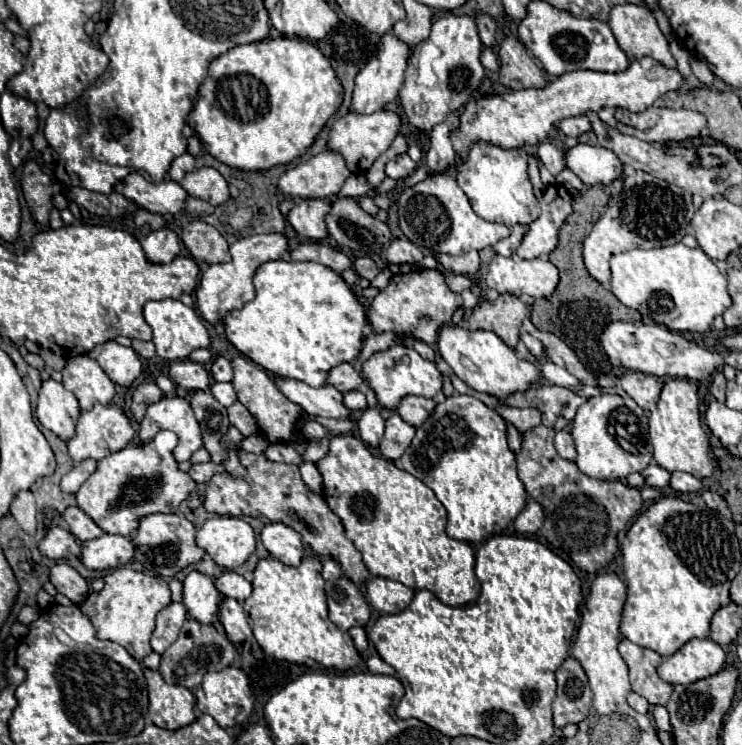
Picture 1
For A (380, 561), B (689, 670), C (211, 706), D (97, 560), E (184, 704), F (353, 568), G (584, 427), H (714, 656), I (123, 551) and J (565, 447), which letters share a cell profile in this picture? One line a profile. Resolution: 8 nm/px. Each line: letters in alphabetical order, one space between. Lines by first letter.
A
B H
C
D I
E
F
G
J

